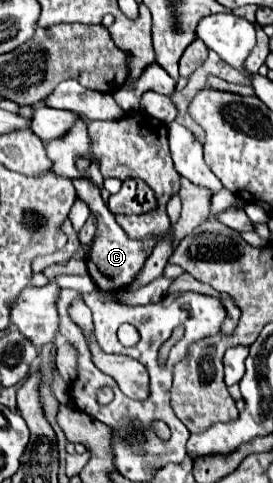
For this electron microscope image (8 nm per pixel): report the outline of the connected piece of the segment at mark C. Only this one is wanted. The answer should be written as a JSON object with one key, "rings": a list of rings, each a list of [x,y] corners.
{"rings":[[[79,176],[79,178],[73,178],[73,186],[77,190],[77,196],[89,204],[91,212],[97,216],[99,224],[97,224],[97,240],[95,240],[95,246],[91,248],[91,254],[87,258],[87,268],[89,268],[89,274],[93,278],[93,282],[101,288],[101,290],[119,290],[127,284],[133,282],[135,274],[139,272],[139,268],[143,266],[143,262],[147,260],[147,256],[151,254],[155,242],[133,242],[131,238],[127,238],[127,234],[119,228],[119,224],[115,222],[113,214],[109,212],[109,208],[105,206],[103,198],[101,198],[101,188],[95,186],[91,182],[91,178],[87,176]]]}

